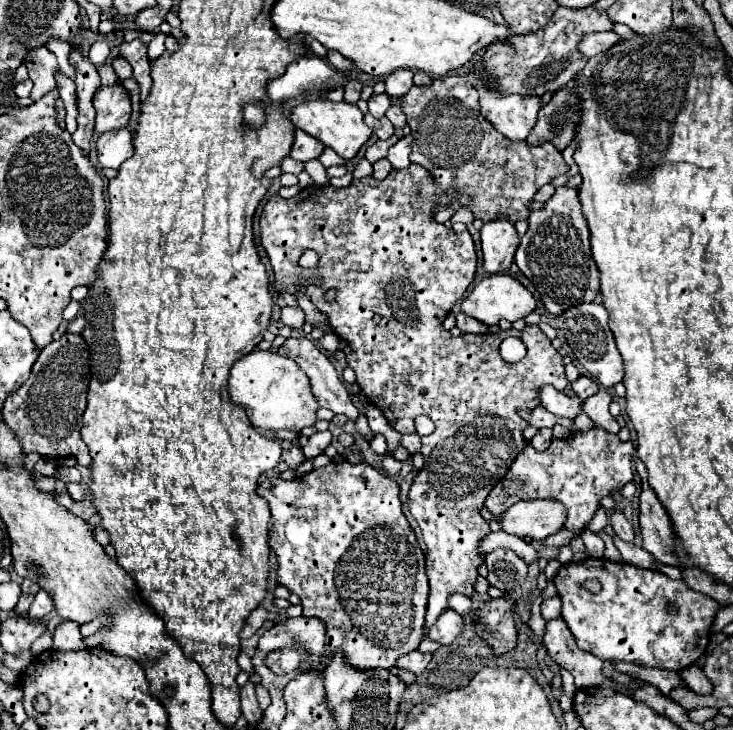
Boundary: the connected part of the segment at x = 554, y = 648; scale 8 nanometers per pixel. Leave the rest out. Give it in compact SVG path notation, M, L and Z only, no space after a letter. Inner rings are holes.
M561 617L547 621L543 647L547 649L547 655L553 663L557 663L561 669L567 669L575 677L577 689L615 683L601 673L603 663L595 655L585 653L577 647L575 637L571 635L567 623Z

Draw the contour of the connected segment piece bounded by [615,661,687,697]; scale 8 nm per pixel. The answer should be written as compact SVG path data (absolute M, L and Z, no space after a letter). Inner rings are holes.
M615 663L615 669L617 671L621 671L621 673L629 673L629 675L633 675L633 677L639 677L641 681L645 681L645 683L651 683L651 685L655 685L665 697L669 697L669 693L671 693L671 689L675 689L675 687L679 687L679 685L683 685L683 687L687 687L685 683L683 683L683 679L681 679L681 675L679 673L675 673L675 671L665 671L665 669L649 669L649 667L639 667L639 665L631 665L631 663Z

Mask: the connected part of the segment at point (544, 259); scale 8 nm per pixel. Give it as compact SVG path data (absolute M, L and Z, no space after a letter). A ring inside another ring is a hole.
M557 187L541 211L531 211L529 229L515 251L515 263L535 285L543 305L553 317L573 305L589 303L599 295L599 271L591 257L589 229L581 213L577 189Z

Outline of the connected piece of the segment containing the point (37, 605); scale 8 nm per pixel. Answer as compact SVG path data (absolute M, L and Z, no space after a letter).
M41 589L41 591L35 595L35 601L33 601L31 609L29 609L29 617L31 617L33 621L37 621L37 619L43 619L49 611L53 611L51 595Z

